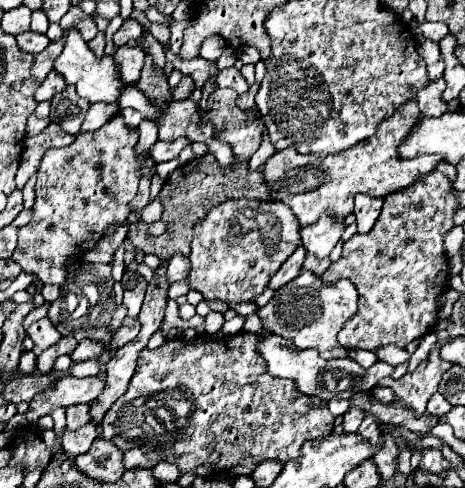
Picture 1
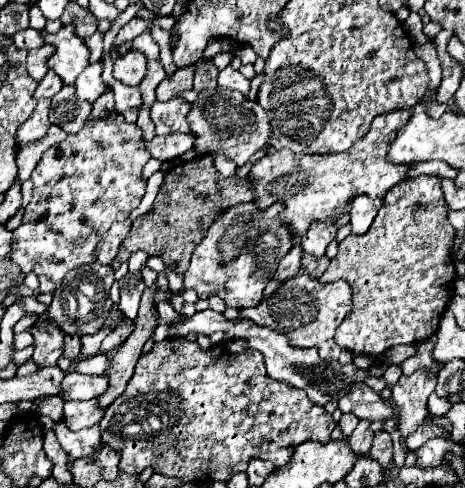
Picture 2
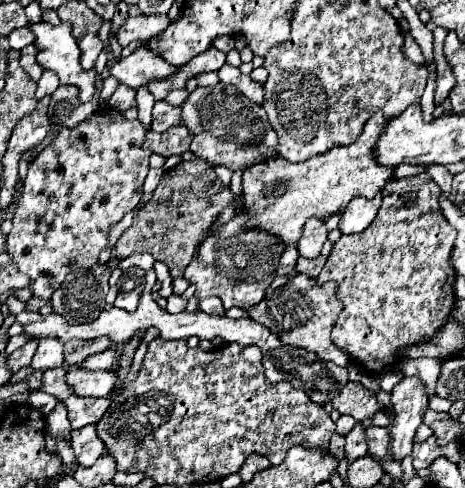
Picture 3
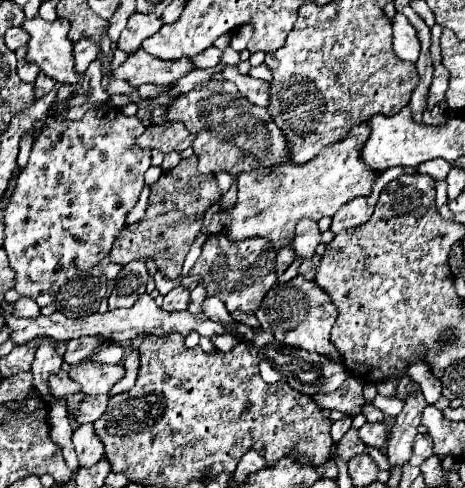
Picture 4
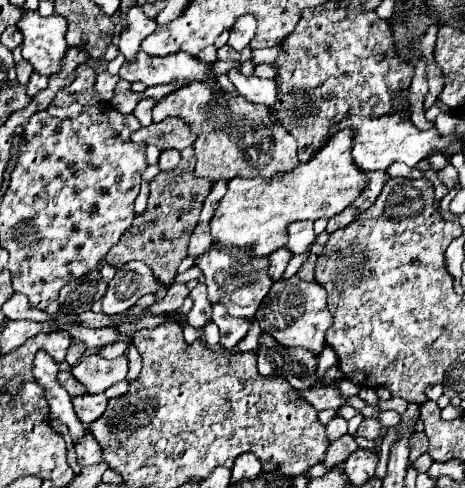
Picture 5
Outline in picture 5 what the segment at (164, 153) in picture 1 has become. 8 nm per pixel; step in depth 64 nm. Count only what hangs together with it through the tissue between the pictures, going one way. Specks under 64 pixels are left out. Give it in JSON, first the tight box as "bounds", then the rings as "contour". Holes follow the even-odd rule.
{"bounds":[132,118,192,150],"contour":[[[166,118],[160,124],[150,124],[148,128],[142,128],[132,134],[134,144],[154,144],[158,150],[184,150],[192,146],[192,136],[188,124],[184,124],[182,118]]]}

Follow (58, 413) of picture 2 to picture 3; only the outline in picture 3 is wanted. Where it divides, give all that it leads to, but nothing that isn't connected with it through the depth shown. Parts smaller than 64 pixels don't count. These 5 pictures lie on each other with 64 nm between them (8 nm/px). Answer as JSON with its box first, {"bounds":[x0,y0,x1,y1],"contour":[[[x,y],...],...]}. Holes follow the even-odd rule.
{"bounds":[28,392,58,416],"contour":[[[32,392],[28,402],[30,402],[32,408],[38,408],[40,412],[44,412],[44,416],[48,416],[58,406],[58,400],[54,396],[44,394],[44,392]]]}

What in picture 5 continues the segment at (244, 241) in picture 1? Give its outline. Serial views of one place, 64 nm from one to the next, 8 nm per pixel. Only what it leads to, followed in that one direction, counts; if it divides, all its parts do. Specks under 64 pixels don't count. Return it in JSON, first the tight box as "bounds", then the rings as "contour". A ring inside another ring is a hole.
{"bounds":[196,248,274,318],"contour":[[[208,248],[198,260],[196,266],[202,270],[208,286],[210,302],[220,302],[226,310],[236,318],[252,318],[258,310],[262,298],[268,294],[268,288],[274,280],[268,276],[268,256],[264,260],[248,256],[248,252],[240,252],[240,248]]]}

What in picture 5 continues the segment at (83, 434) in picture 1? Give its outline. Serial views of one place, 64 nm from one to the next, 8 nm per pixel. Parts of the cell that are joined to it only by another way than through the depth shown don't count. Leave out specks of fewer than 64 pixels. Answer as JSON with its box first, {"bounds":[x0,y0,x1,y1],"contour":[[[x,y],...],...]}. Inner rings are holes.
{"bounds":[74,428,102,466],"contour":[[[86,428],[84,440],[80,440],[80,444],[74,444],[76,454],[78,454],[78,464],[80,466],[92,466],[98,464],[102,460],[102,448],[96,442],[96,438],[90,434],[90,430]]]}

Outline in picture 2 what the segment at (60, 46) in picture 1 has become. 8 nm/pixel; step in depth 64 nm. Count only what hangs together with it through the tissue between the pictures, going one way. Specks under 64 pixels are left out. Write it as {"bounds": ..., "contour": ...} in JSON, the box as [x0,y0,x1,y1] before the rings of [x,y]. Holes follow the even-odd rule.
{"bounds":[26,44,54,80],"contour":[[[44,44],[42,48],[38,50],[30,50],[28,52],[28,60],[26,60],[26,66],[28,66],[28,74],[34,78],[34,80],[42,80],[44,74],[48,72],[48,56],[52,56],[54,48],[50,44]]]}

